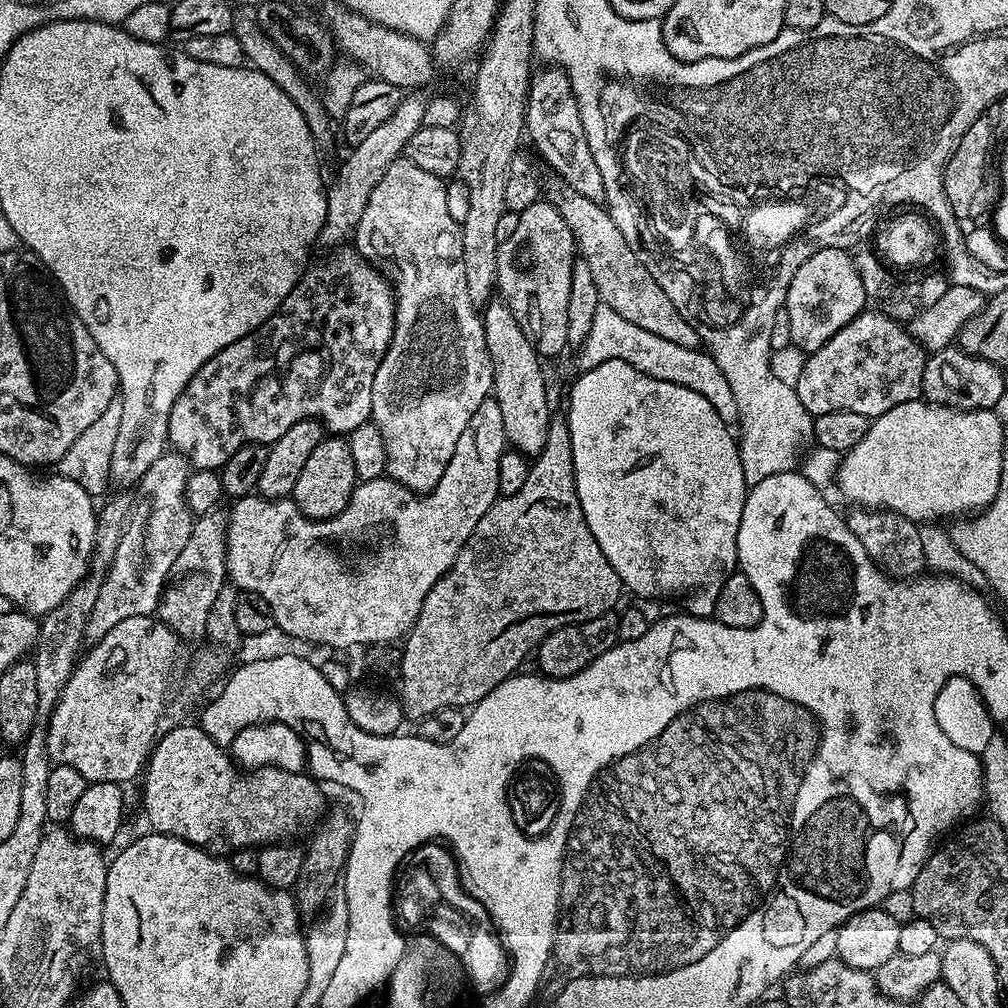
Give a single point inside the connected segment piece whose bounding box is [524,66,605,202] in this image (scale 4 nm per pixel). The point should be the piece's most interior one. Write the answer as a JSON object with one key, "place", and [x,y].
{"place":[551,119]}

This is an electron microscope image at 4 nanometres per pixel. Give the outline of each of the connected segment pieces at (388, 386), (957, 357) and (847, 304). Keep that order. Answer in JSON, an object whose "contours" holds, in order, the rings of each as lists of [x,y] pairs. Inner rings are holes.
{"contours":[[[[401,158],[389,166],[386,174],[382,174],[382,182],[370,190],[370,198],[366,202],[366,210],[362,210],[362,218],[356,227],[354,247],[361,252],[367,260],[375,261],[377,265],[386,269],[387,279],[390,281],[392,291],[396,297],[396,321],[394,322],[394,335],[378,370],[374,374],[372,387],[372,419],[371,423],[382,434],[382,442],[386,446],[386,466],[384,471],[389,480],[397,480],[403,488],[417,494],[429,492],[442,478],[450,458],[454,454],[454,446],[458,446],[458,438],[462,438],[462,430],[474,418],[474,410],[482,406],[482,402],[492,390],[492,363],[490,354],[486,350],[486,334],[481,313],[470,302],[470,289],[466,286],[466,266],[464,265],[464,251],[462,250],[462,225],[450,218],[450,209],[446,206],[446,183],[443,179],[435,177],[429,171],[421,170],[414,162]]],[[[949,346],[931,353],[924,361],[922,396],[925,401],[947,408],[995,409],[1004,396],[1004,376],[1001,365],[993,364],[963,352],[958,346]]],[[[832,248],[818,250],[812,258],[807,258],[802,263],[790,282],[789,292],[786,294],[784,307],[788,308],[790,314],[790,338],[795,347],[800,347],[804,354],[811,354],[819,350],[846,322],[850,322],[859,312],[865,311],[866,297],[862,278],[856,269],[855,259],[845,249]]]]}

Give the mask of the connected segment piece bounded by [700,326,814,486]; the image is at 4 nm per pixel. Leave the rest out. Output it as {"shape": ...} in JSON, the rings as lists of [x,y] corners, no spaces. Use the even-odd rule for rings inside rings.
{"shape":[[[704,326],[700,328],[700,343],[708,355],[714,358],[714,362],[718,362],[718,370],[722,370],[726,382],[730,382],[730,390],[734,390],[734,402],[738,402],[738,447],[745,482],[751,486],[762,482],[762,478],[793,471],[801,463],[800,447],[804,439],[807,441],[812,435],[814,417],[808,413],[806,406],[802,406],[802,402],[798,402],[795,387],[776,376],[772,369],[774,356],[768,332],[748,332],[748,328],[736,328],[736,332],[721,333],[717,328]]]}

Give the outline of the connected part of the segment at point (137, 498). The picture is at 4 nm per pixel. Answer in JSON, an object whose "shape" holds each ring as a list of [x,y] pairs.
{"shape":[[[168,450],[153,459],[150,470],[146,470],[140,483],[135,485],[131,516],[85,626],[85,641],[106,638],[106,634],[125,618],[151,616],[159,609],[160,595],[168,582],[174,558],[182,554],[182,546],[186,546],[186,538],[190,538],[192,529],[194,514],[184,497],[189,471],[188,461]]]}

